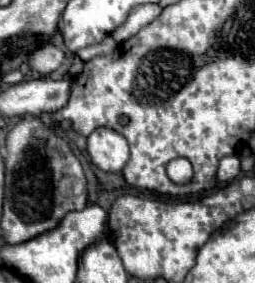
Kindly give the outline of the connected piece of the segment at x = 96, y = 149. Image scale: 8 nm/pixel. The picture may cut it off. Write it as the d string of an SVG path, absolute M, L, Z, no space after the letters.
M97 127L87 137L87 153L101 171L119 173L129 161L129 143L115 129Z

